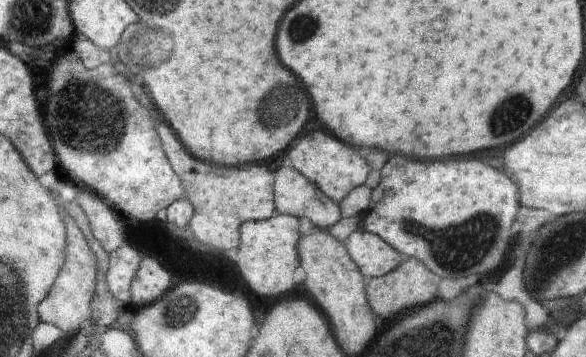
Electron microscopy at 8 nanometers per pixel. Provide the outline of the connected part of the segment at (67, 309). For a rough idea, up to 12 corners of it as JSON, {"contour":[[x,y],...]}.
{"contour":[[73,218],[67,264],[39,304],[43,322],[75,332],[91,318],[97,260]]}

